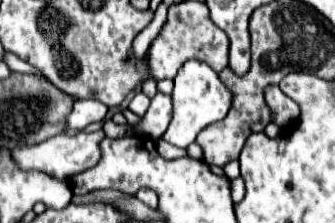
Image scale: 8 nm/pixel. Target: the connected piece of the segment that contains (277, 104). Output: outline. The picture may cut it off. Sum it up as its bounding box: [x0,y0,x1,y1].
[265,86,299,128]

